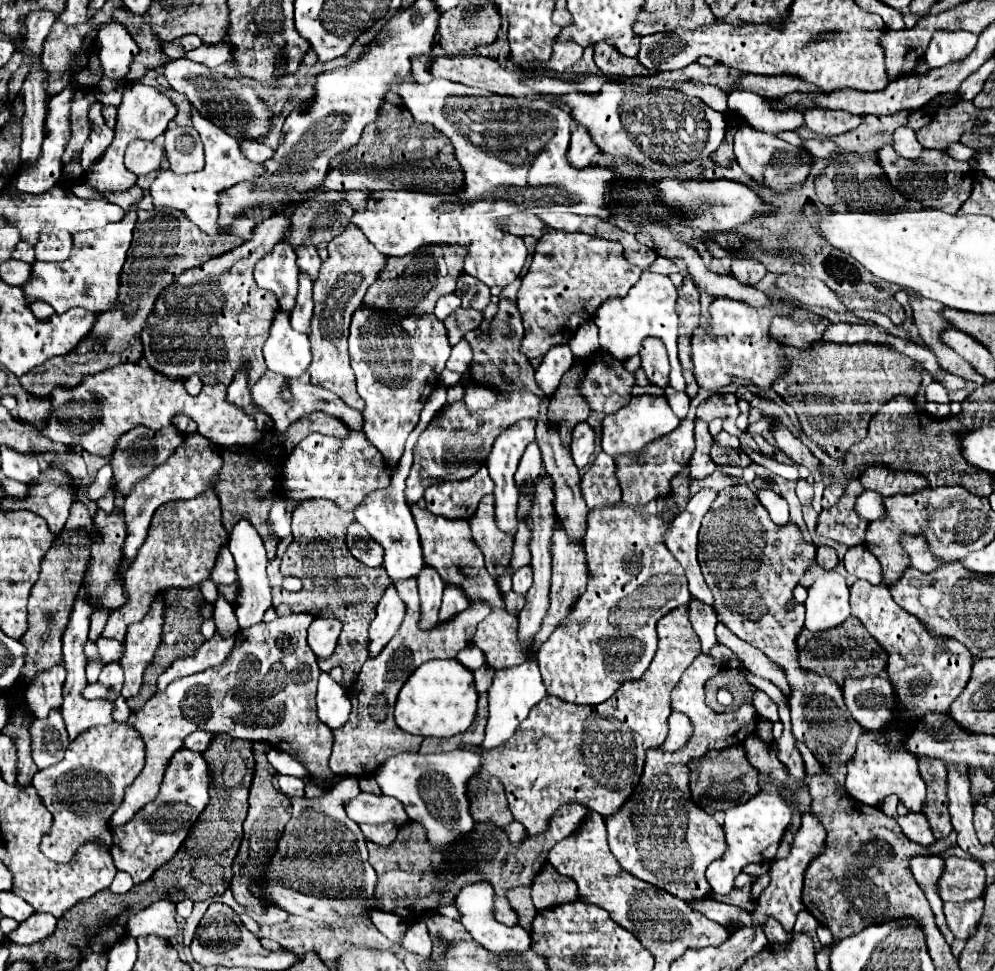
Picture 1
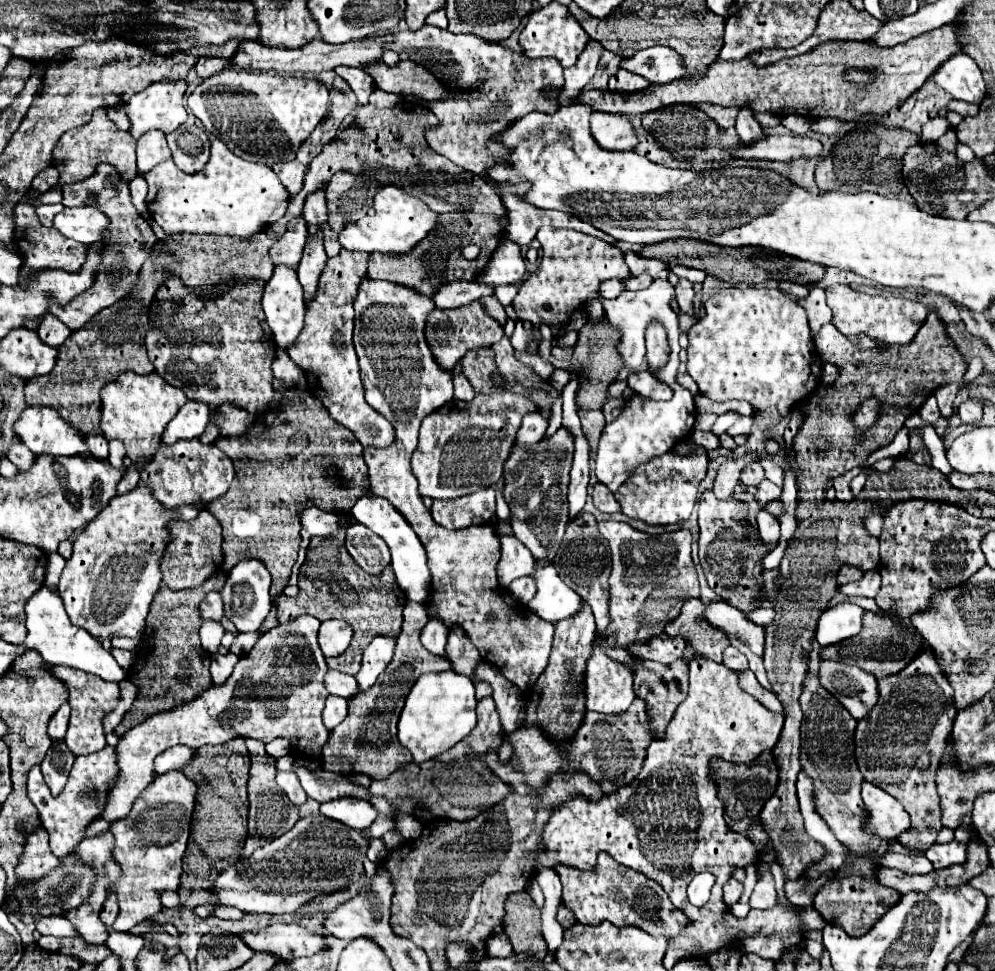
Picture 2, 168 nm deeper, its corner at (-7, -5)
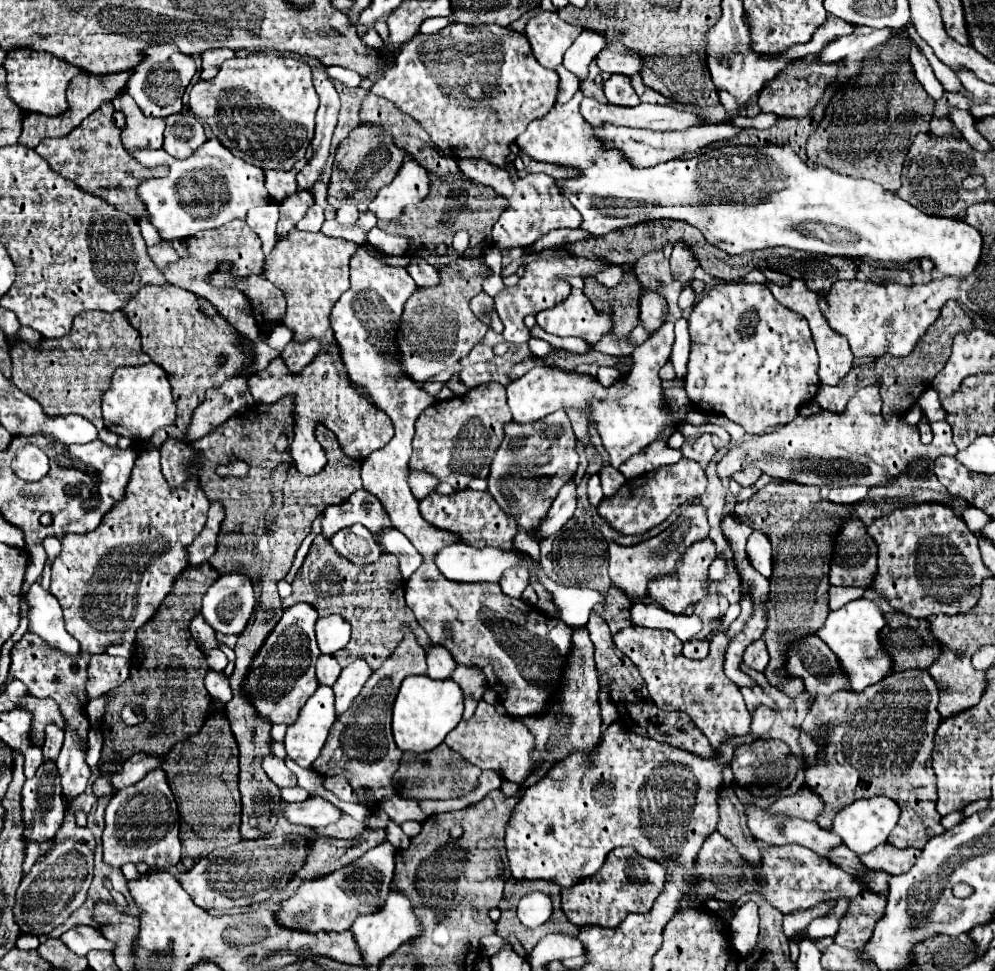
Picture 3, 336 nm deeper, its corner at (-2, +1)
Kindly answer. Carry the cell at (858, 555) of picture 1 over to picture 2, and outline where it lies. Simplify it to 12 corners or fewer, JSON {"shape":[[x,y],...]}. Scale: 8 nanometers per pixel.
{"shape":[[865,571],[857,583],[839,589],[843,595],[875,597],[879,571]]}

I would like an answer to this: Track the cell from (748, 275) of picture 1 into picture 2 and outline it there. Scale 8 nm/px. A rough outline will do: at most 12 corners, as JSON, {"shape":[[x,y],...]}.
{"shape":[[729,287],[691,327],[687,371],[769,429],[819,387],[807,313]]}

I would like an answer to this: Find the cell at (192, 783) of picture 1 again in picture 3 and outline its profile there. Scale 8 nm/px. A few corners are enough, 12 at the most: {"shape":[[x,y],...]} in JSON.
{"shape":[[162,769],[106,807],[104,863],[182,859],[178,805]]}

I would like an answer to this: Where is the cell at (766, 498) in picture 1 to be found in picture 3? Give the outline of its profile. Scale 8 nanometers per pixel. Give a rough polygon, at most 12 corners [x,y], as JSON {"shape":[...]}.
{"shape":[[762,531],[748,537],[748,561],[760,575],[772,575],[772,547]]}

